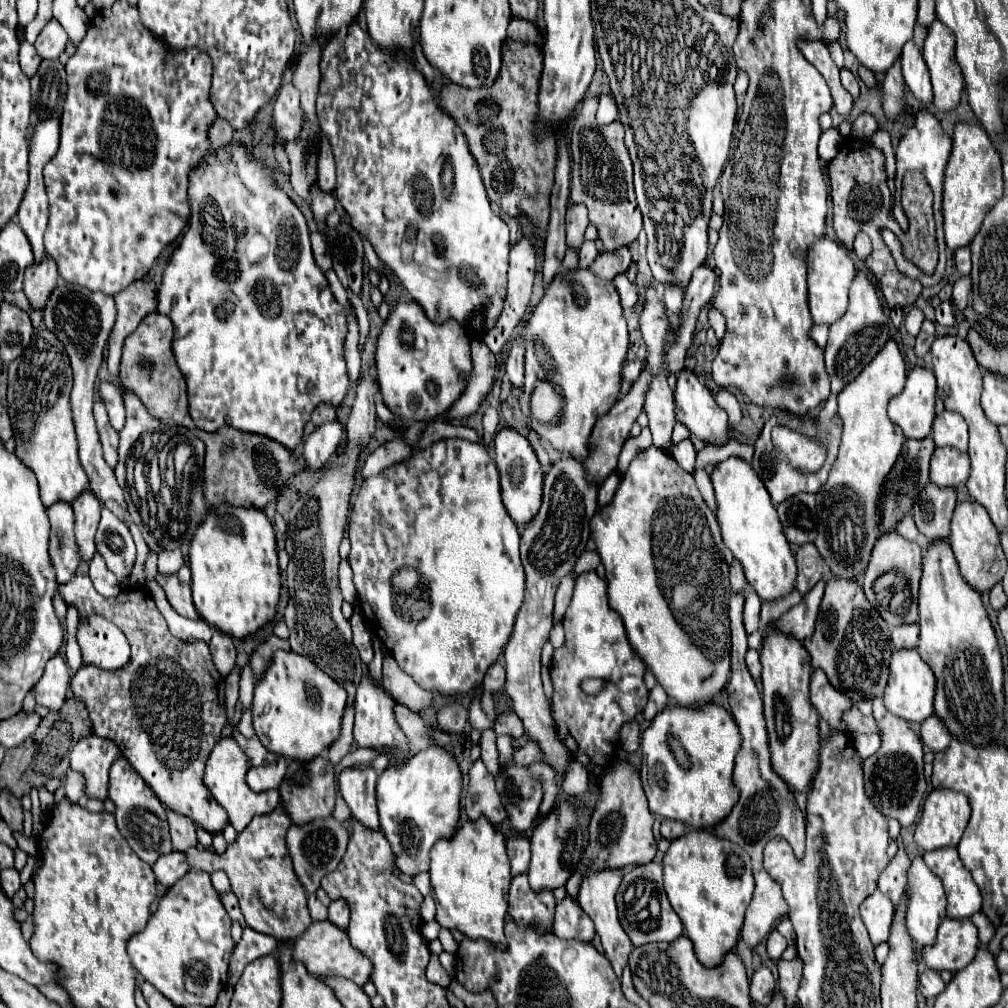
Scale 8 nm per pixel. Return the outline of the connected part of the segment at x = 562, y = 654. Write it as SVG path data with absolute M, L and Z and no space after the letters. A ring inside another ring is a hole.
M595 571L583 573L577 577L571 605L565 611L563 627L565 627L565 645L557 653L553 653L553 663L551 663L551 679L553 679L553 687L557 691L557 705L555 705L555 695L553 695L553 707L555 707L553 717L563 733L577 737L577 745L579 745L577 761L583 763L583 767L589 771L589 785L595 785L603 767L609 765L611 755L615 755L615 751L617 751L617 745L619 745L617 733L619 733L621 725L627 721L633 721L633 717L637 713L641 713L647 703L649 689L643 683L645 665L637 657L637 653L631 649L621 617L607 605L607 583ZM587 677L607 679L609 687L605 687L595 697L587 695L581 689L581 681L585 681Z

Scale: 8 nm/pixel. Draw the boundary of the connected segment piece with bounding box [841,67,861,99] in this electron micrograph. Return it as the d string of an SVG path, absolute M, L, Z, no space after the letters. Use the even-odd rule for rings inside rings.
M845 67L841 69L841 83L843 83L843 87L845 87L855 99L859 97L859 93L861 93L861 91L859 91L859 81L857 81L855 75L853 75L849 69L845 69Z

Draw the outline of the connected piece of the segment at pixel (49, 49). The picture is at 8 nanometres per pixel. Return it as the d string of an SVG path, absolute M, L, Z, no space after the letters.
M51 19L39 33L35 49L41 59L57 59L63 53L65 43L67 43L65 29L61 27L61 23L57 23L57 19Z

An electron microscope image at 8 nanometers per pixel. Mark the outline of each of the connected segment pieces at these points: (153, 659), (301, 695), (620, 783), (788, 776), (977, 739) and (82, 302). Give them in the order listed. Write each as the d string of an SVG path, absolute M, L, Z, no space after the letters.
M87 563L77 569L75 577L69 583L59 585L59 593L67 605L77 607L79 617L103 615L111 619L125 633L131 645L131 659L125 667L103 671L93 665L83 665L71 681L71 693L85 703L95 735L113 739L121 747L121 753L127 757L133 769L147 781L147 785L169 809L187 815L195 825L203 827L209 833L223 831L223 827L227 825L225 809L221 809L221 805L209 795L209 789L201 783L209 751L213 751L213 747L221 741L221 729L227 723L223 693L219 693L221 675L213 665L209 645L203 641L187 643L171 635L165 617L157 609L153 597L143 589L123 589L117 597L109 599L99 595L89 579Z
M279 651L265 675L255 685L253 695L253 727L267 751L309 761L323 753L339 737L341 717L345 711L347 693L329 675L317 669L309 659L293 655L293 651Z
M613 763L613 771L607 773L599 787L599 799L593 807L589 821L589 839L583 853L583 859L577 871L567 881L567 893L577 895L581 887L581 871L589 867L589 863L597 863L597 867L617 867L627 869L639 863L651 863L657 853L657 843L651 833L653 815L647 807L647 799L639 781L639 773L627 763Z
M773 623L761 645L761 665L763 665L763 705L769 731L769 749L773 769L783 777L793 793L807 791L813 775L817 771L819 753L819 715L809 703L809 677L811 663L805 645L793 635L781 635Z
M937 539L937 543L929 543L923 551L923 575L919 589L919 645L917 651L921 659L931 667L937 679L937 695L935 695L935 715L939 715L947 729L959 737L967 739L973 745L987 745L991 741L1001 741L1003 729L1003 663L1001 651L997 645L997 637L989 615L983 607L981 595L969 587L969 583L961 577L959 567L955 563L955 555L947 541Z
M61 281L49 295L47 305L43 309L43 321L51 333L65 345L65 351L71 359L73 367L73 391L71 391L71 411L73 411L73 421L75 421L75 431L77 431L77 441L79 441L79 459L81 465L89 477L89 485L93 493L101 501L115 499L123 511L129 515L127 501L123 497L123 489L119 487L113 469L105 463L103 459L103 449L99 443L99 435L95 429L95 419L91 413L93 399L95 399L95 379L97 371L103 361L103 349L107 345L109 333L115 323L115 303L113 297L103 295L99 291L89 291L85 287L77 287L73 283Z

